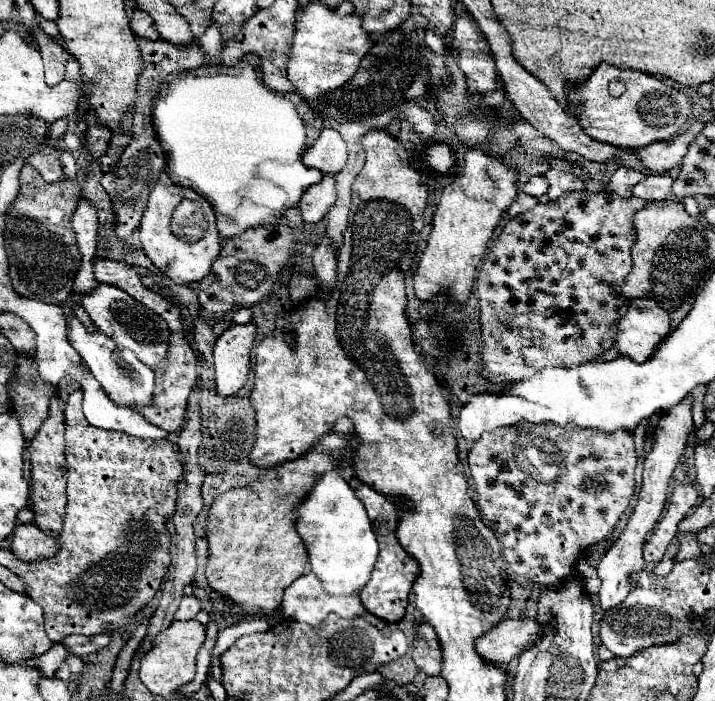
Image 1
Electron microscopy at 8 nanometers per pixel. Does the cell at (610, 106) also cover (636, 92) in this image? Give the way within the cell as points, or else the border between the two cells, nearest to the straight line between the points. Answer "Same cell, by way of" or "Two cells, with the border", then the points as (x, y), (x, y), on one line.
Same cell, by way of (625, 105)

